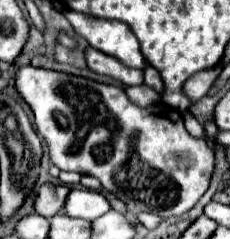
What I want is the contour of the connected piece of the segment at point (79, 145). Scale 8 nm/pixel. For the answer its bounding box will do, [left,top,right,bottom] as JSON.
[16,65,214,218]

